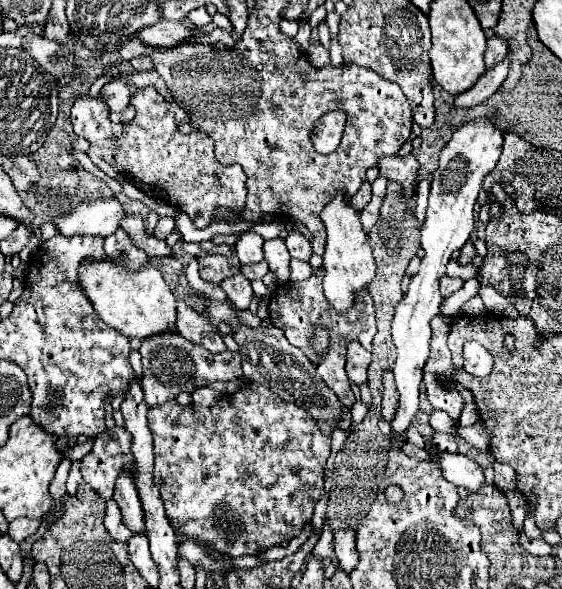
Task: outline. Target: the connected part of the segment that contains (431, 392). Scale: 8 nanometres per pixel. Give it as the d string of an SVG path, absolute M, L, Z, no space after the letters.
M436 316L432 320L432 340L430 340L430 358L424 366L424 390L426 390L426 396L430 400L430 404L436 408L436 410L444 410L448 412L454 420L460 418L460 412L464 408L464 400L460 396L460 392L456 390L458 388L458 370L452 366L452 356L450 356L450 350L448 350L448 334L450 334L450 320L446 316Z

